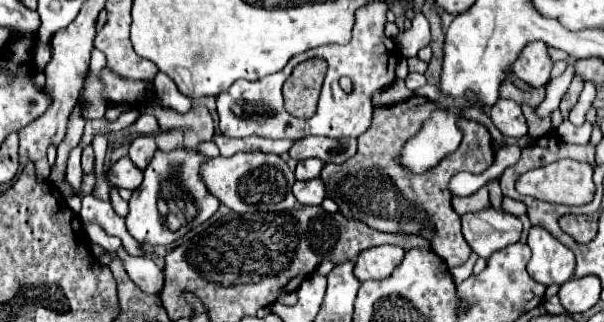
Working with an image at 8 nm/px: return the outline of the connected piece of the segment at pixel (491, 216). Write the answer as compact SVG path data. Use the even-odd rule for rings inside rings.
M488 206L486 210L480 210L480 212L468 212L462 216L462 234L466 238L466 242L470 244L470 248L482 256L482 258L488 258L492 252L500 250L500 248L506 248L514 242L520 240L520 234L522 234L522 222L508 214L508 212L502 212L502 210L494 210L492 206Z

